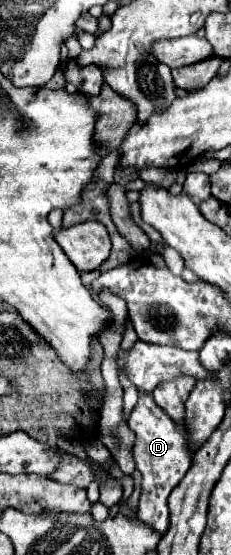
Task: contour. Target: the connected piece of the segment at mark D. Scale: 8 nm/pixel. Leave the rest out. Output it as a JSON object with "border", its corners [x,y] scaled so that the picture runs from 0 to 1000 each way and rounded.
{"border":[[[615,708],[597,715],[589,733],[571,737],[554,751],[554,769],[589,784],[580,802],[580,831],[589,845],[615,852],[615,892],[589,932],[649,950],[667,950],[693,960],[719,960],[727,953],[727,910],[719,899],[736,885],[779,870],[779,863],[805,856],[831,834],[831,816],[805,802],[797,780],[771,773],[771,766],[710,744],[658,719],[649,708]]]}

